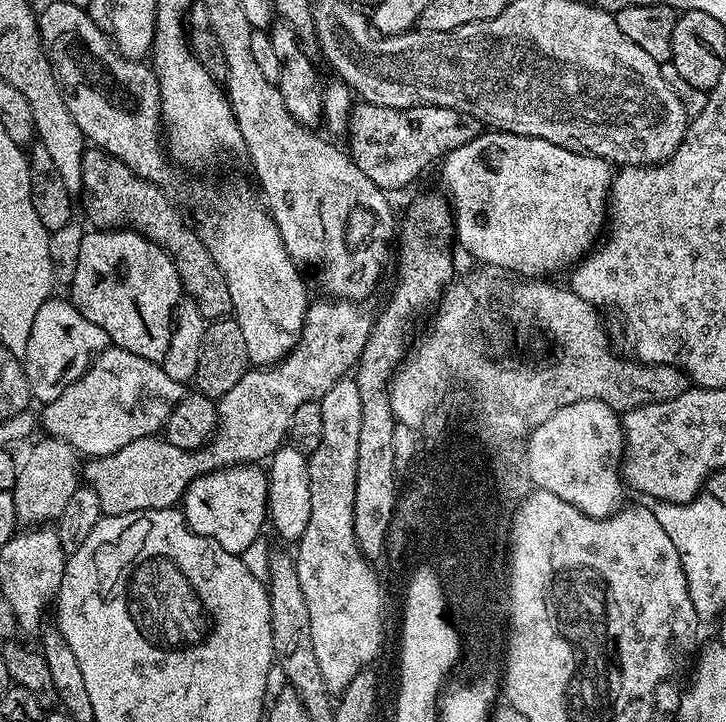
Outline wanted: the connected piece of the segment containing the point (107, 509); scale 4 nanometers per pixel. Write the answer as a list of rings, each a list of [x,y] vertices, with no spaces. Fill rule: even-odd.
[[[323,299],[317,304],[316,301],[309,303],[300,340],[280,363],[253,367],[241,378],[238,386],[233,386],[227,394],[220,397],[216,406],[216,412],[220,416],[216,435],[203,448],[187,452],[178,446],[170,446],[168,440],[147,436],[138,438],[138,442],[130,442],[130,446],[122,446],[122,450],[109,456],[89,459],[83,465],[82,472],[87,483],[96,489],[101,513],[105,516],[121,516],[142,510],[171,508],[183,501],[184,492],[190,486],[190,482],[194,482],[199,476],[204,476],[207,472],[217,472],[219,468],[231,468],[234,464],[264,462],[272,457],[285,443],[288,427],[298,406],[311,400],[318,402],[324,397],[326,390],[334,386],[334,382],[345,379],[355,369],[372,333],[374,316],[373,313],[368,313],[364,306],[350,300]]]

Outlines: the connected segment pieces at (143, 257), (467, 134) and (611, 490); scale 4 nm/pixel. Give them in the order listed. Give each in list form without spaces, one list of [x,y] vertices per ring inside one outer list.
[[[88,230],[85,231],[82,238],[82,247],[78,249],[78,270],[74,270],[74,278],[70,285],[70,301],[78,311],[86,316],[90,322],[94,322],[97,326],[102,326],[109,335],[111,343],[117,348],[126,350],[130,354],[138,354],[138,358],[146,358],[153,362],[163,361],[166,350],[169,349],[170,334],[172,333],[172,317],[174,309],[182,299],[182,289],[180,279],[178,278],[178,270],[174,266],[171,256],[162,246],[158,246],[154,242],[150,242],[141,232],[131,230]]]
[[[356,102],[348,118],[346,151],[374,186],[393,190],[414,183],[428,164],[435,165],[458,146],[474,142],[481,131],[478,118],[446,106],[402,109]]]
[[[583,400],[570,402],[562,410],[550,414],[542,426],[538,426],[526,440],[527,472],[533,485],[539,491],[558,494],[562,502],[570,502],[579,512],[602,520],[621,507],[626,485],[622,479],[622,461],[624,458],[624,433],[622,420],[616,409],[606,406],[601,400]]]

